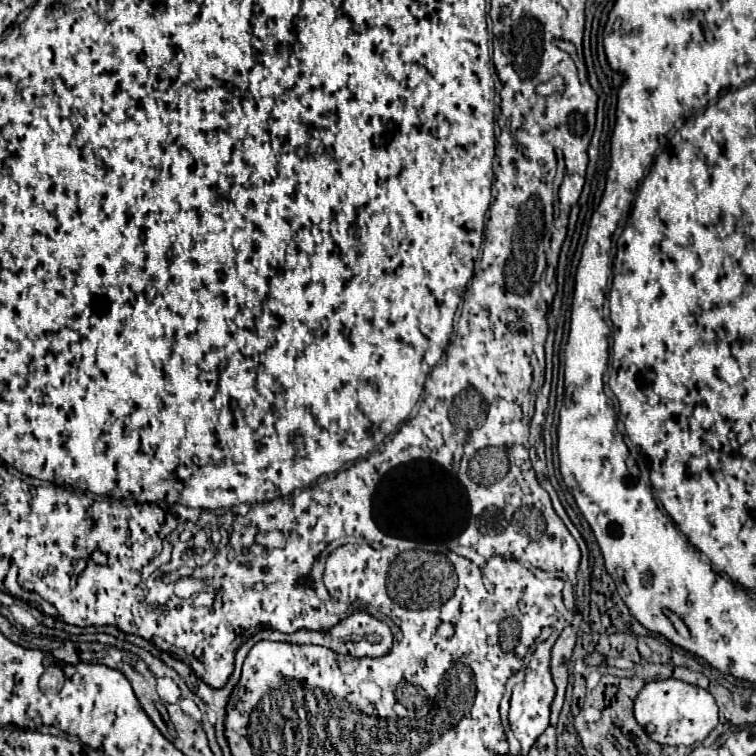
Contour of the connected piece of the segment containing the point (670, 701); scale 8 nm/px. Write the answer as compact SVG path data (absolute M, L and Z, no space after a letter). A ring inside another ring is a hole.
M679 679L649 681L635 699L635 719L653 741L689 747L701 743L717 727L717 703L707 689Z

